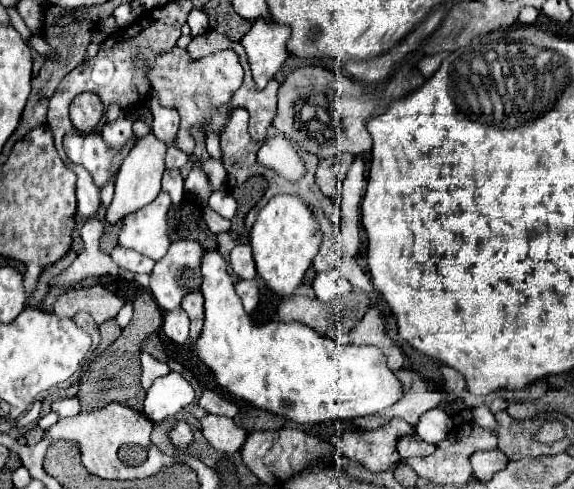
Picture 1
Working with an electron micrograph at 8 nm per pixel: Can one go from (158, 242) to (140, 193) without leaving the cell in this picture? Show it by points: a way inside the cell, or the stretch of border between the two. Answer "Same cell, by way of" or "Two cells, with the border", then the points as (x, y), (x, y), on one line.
Two cells, with the border (123, 219), (127, 214), (137, 212), (137, 210), (143, 209), (147, 204), (150, 204), (157, 198), (159, 192), (162, 191)

